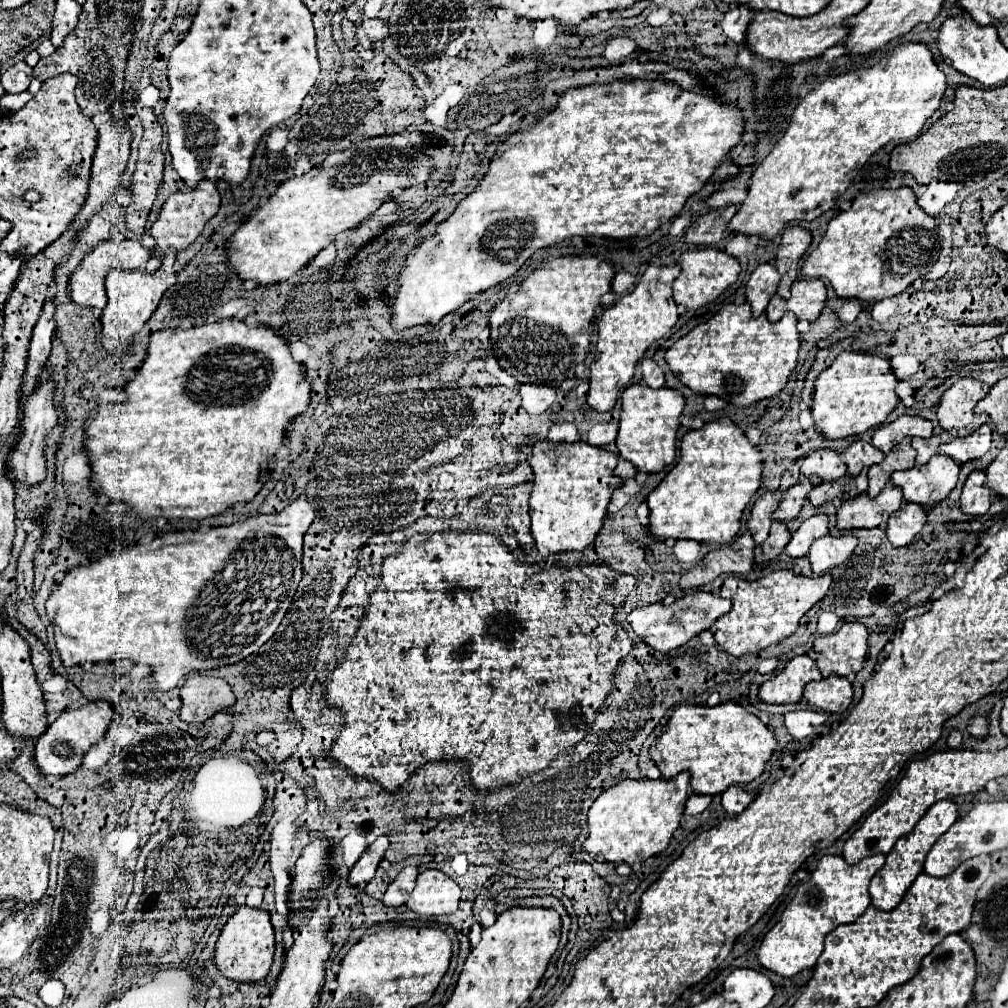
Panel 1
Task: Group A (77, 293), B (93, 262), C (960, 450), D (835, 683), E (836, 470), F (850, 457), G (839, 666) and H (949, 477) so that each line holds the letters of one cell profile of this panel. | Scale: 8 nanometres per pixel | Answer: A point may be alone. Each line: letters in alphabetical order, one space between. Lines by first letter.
A B
C
D
E
F
G
H

